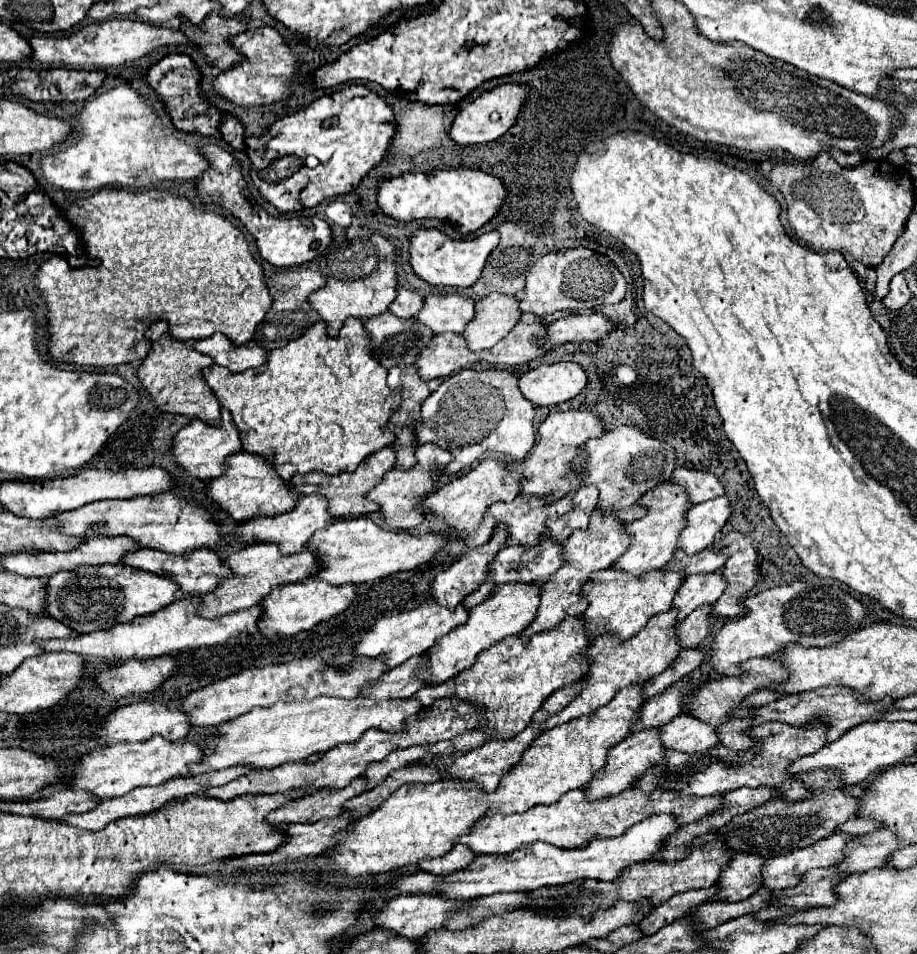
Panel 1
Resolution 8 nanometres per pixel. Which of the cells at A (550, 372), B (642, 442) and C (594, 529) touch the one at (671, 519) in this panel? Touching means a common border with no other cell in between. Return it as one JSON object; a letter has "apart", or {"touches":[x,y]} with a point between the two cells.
{"A":"apart","B":{"touches":[642,504]},"C":{"touches":[628,546]}}

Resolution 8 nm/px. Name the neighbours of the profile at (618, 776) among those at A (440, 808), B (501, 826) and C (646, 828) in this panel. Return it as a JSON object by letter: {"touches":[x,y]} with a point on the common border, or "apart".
{"A":{"touches":[606,759]},"B":{"touches":[606,796]},"C":"apart"}

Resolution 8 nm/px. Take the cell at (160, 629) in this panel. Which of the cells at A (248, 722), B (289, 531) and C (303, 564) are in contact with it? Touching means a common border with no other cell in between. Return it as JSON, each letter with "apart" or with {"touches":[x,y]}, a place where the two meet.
{"A":"apart","B":"apart","C":{"touches":[223,613]}}

